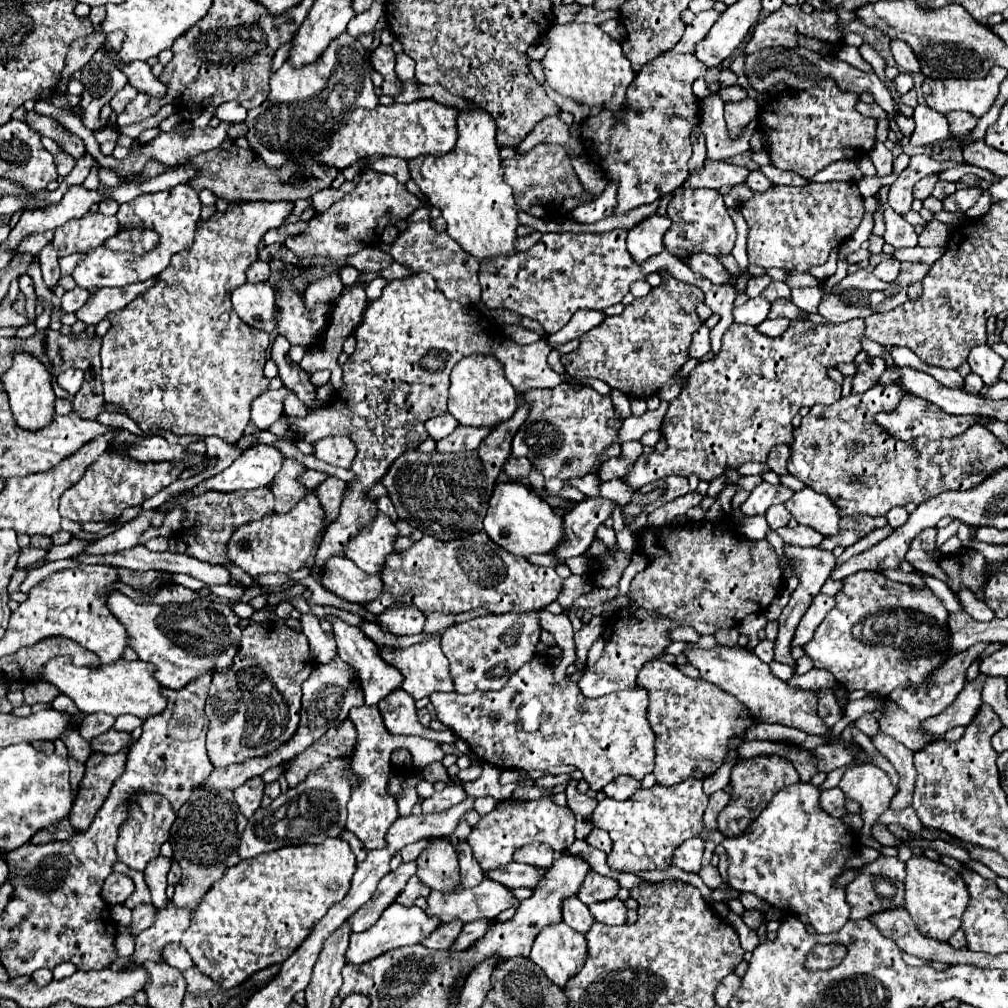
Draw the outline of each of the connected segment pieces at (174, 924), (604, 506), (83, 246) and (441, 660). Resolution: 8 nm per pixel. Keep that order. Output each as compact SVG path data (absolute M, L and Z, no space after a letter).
M171 901L165 909L157 911L155 923L137 935L135 951L131 955L131 965L125 969L133 969L135 965L143 965L145 961L157 961L167 943L179 943L183 933L189 929L191 911L177 909Z
M589 497L581 503L577 503L571 511L567 511L563 515L563 523L565 523L565 533L567 533L567 541L563 545L559 545L557 549L553 549L553 553L565 561L569 557L575 555L583 555L585 551L589 551L597 527L603 525L611 515L613 509L617 509L619 505L615 501L603 499L603 497Z
M99 211L87 213L87 217L79 217L75 221L67 221L55 231L53 245L59 257L93 249L101 245L107 237L119 233L117 215L103 215Z
M431 637L419 645L411 645L407 649L393 649L393 647L379 647L379 655L383 661L397 667L403 675L403 689L413 695L415 699L429 697L433 691L453 691L453 683L449 677L449 661L445 659L439 637Z

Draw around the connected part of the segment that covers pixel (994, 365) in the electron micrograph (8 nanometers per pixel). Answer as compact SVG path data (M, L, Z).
M979 345L971 349L967 363L971 365L971 371L983 379L985 385L993 385L999 381L999 373L1005 361L989 345Z

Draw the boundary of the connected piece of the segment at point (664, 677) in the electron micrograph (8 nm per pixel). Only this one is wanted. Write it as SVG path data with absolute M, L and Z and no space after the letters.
M651 661L637 675L637 685L649 691L649 723L655 731L655 777L661 785L675 785L685 777L705 779L713 775L727 751L731 735L743 735L753 721L747 709L729 693L703 679L685 677L675 665Z

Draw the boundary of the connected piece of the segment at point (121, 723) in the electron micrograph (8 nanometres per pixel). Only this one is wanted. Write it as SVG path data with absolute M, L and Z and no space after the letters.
M123 715L123 717L117 717L113 729L115 729L115 731L129 731L129 733L131 733L131 729L133 729L133 727L139 727L139 725L143 725L143 721L141 721L139 717Z

